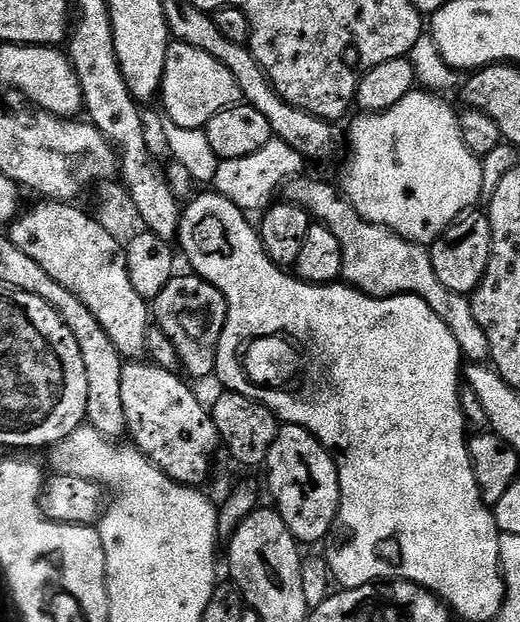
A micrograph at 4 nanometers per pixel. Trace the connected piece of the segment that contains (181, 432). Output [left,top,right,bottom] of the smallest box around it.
[120,361,220,487]

